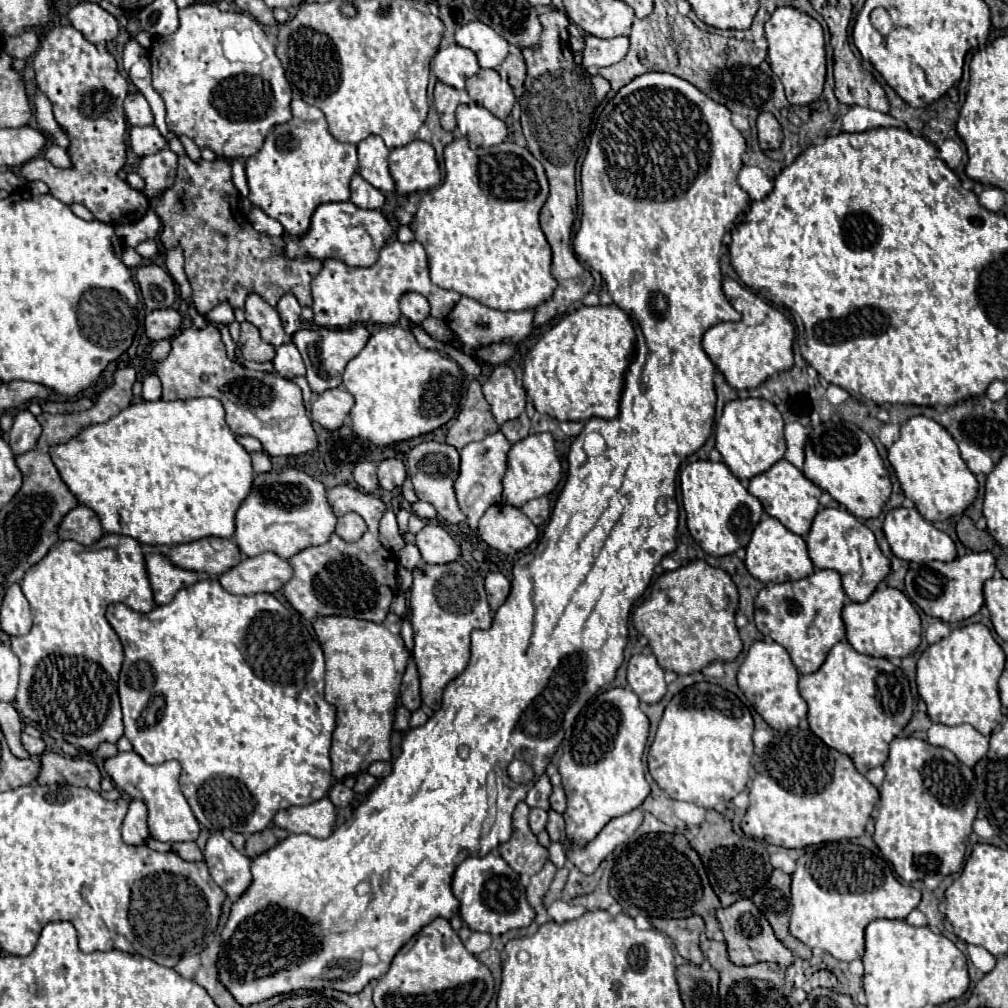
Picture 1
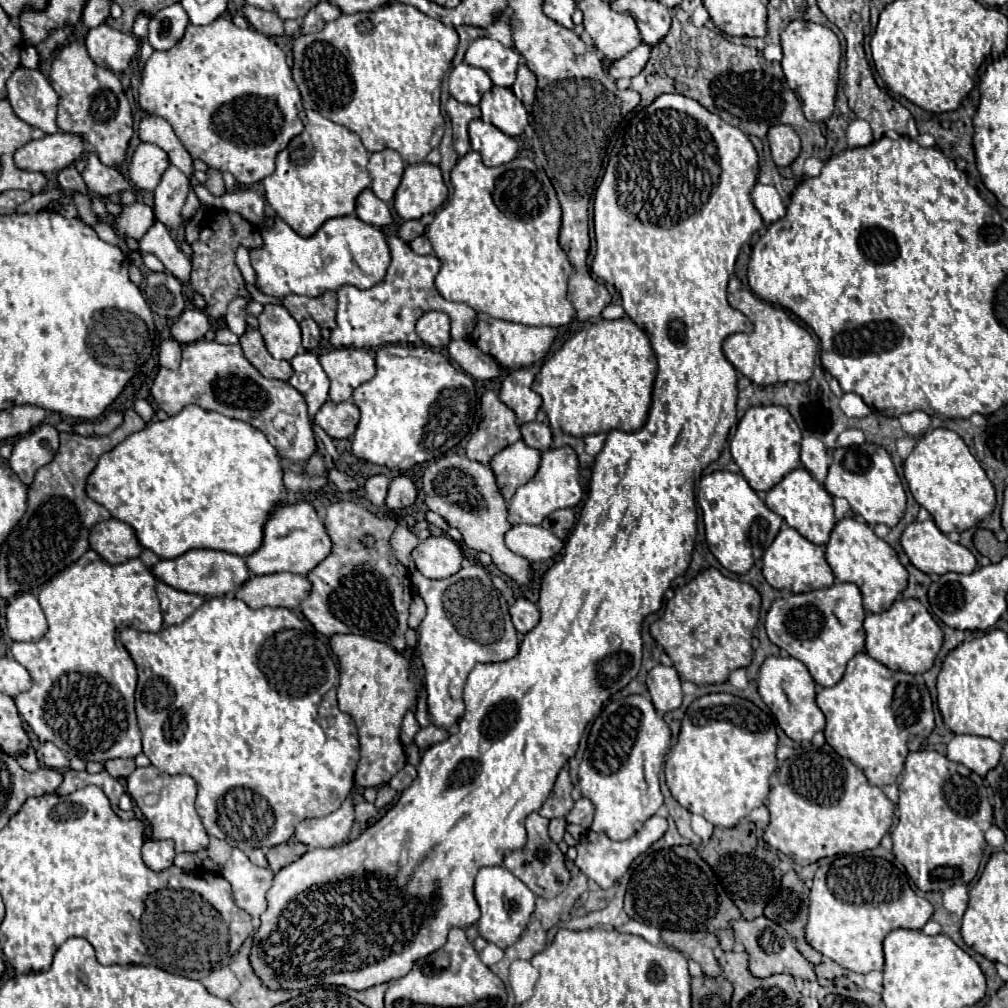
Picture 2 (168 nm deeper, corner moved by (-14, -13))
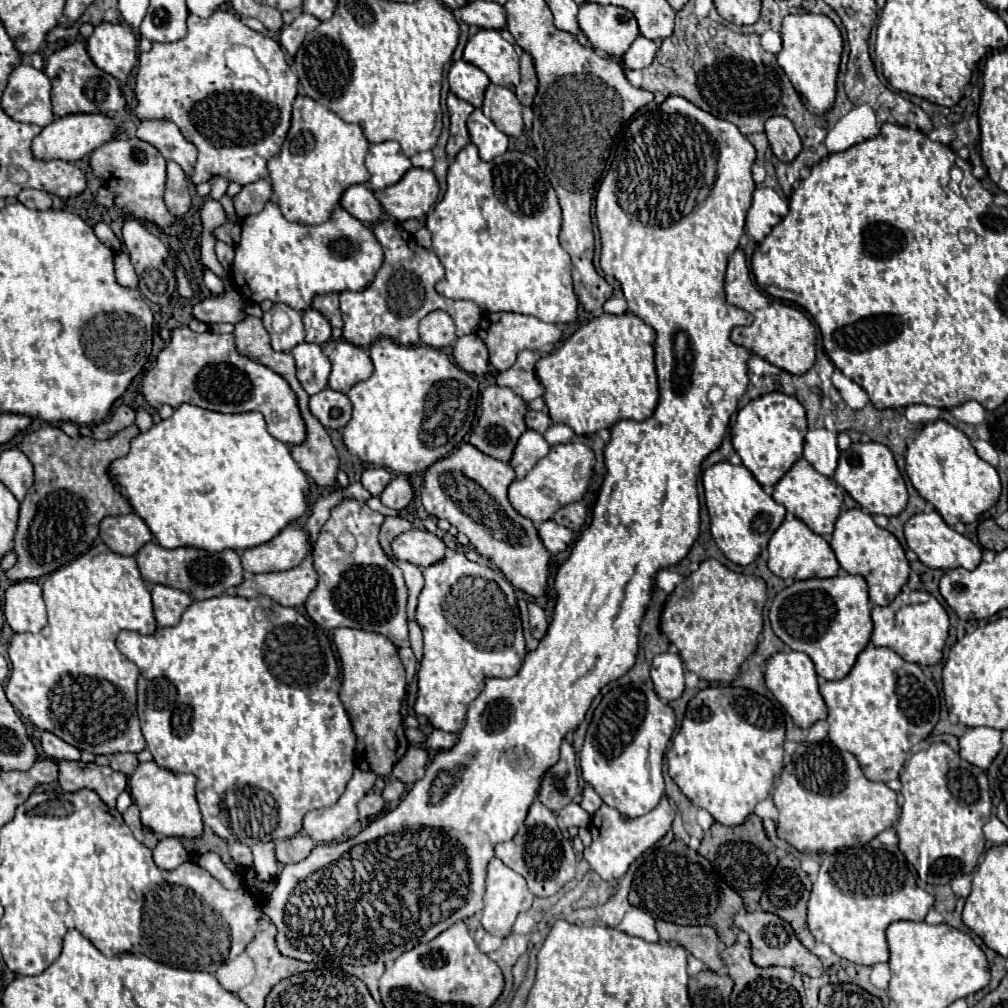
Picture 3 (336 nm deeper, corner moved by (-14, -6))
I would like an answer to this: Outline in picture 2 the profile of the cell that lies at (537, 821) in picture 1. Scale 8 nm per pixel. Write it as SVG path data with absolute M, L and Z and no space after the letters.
M555 818L551 820L549 824L549 834L555 842L561 842L563 840L563 834L565 834L565 828L567 828L567 820L565 818Z

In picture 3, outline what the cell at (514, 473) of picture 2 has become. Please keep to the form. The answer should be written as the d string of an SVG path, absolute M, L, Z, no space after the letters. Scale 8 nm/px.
M527 429L517 441L509 465L513 467L517 479L523 479L527 471L547 453L549 453L549 443L543 439L543 435Z

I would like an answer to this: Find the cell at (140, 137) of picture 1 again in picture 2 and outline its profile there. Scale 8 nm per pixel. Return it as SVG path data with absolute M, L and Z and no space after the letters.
M141 142L127 166L129 180L137 190L141 190L141 194L151 194L157 188L161 174L167 170L167 166L169 158L159 146Z

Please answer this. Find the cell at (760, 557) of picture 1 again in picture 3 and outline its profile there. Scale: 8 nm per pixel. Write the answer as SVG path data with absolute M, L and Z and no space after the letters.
M785 519L779 529L773 533L771 541L769 541L769 559L767 565L769 569L781 577L781 579L813 579L813 577L835 577L839 573L839 563L835 559L833 549L829 547L829 543L813 533L801 519Z

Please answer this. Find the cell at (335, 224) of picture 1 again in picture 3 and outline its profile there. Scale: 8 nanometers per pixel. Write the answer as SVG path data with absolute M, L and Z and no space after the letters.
M269 201L261 213L245 217L241 221L241 229L243 233L239 245L235 247L231 279L235 289L243 295L243 299L251 303L261 303L263 299L271 299L273 303L285 303L297 311L305 311L311 307L311 299L317 293L365 289L375 279L375 273L383 263L383 249L373 231L343 207L337 207L333 215L321 225L301 225L287 221L281 215L277 203Z

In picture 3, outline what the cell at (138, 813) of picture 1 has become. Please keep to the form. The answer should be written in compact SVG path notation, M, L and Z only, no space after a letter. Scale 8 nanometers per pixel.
M165 837L159 839L157 847L153 849L153 859L161 869L175 869L183 861L187 861L187 851L183 849L177 837Z

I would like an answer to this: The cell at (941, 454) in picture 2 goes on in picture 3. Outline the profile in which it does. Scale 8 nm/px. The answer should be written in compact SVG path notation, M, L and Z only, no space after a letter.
M943 419L929 423L919 431L919 435L907 447L905 461L905 471L917 493L929 501L951 527L955 527L959 521L965 525L977 521L977 517L993 507L999 499L1001 481L995 467L975 453L963 431Z

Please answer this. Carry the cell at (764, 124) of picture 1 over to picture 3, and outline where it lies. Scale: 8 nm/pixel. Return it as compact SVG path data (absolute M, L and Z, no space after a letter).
M771 117L765 121L769 145L779 161L791 163L801 151L801 139L787 117Z

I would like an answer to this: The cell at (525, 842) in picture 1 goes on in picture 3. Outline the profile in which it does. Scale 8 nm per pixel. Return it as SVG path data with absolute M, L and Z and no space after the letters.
M535 801L527 813L527 819L523 827L517 831L517 835L507 841L499 843L495 847L495 855L513 871L525 877L529 891L537 897L551 897L555 895L567 881L575 877L575 851L571 841L567 841L561 835L561 829L557 827L555 813L549 811L543 803Z

